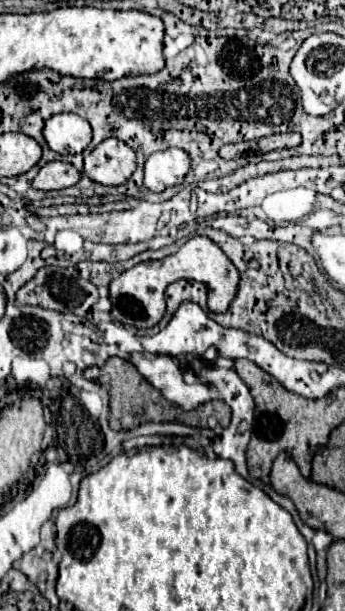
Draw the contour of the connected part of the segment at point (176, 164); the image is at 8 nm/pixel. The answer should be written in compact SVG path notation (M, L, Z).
M181 148L153 152L145 162L145 186L153 192L163 192L169 186L183 182L191 168L191 156Z

